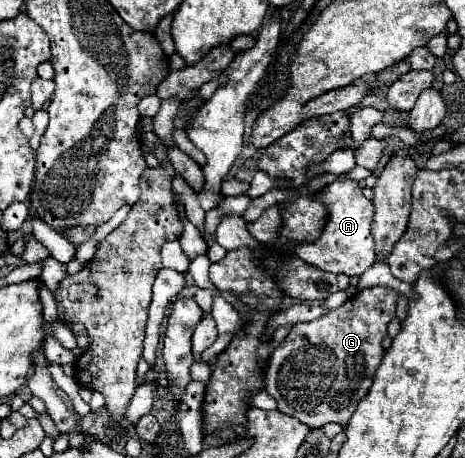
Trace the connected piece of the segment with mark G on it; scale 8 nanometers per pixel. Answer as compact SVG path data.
M374 286L368 290L356 292L342 306L328 310L324 316L320 316L312 322L296 324L288 332L288 336L282 340L282 344L272 352L266 372L264 372L266 390L270 396L276 398L278 410L288 416L294 416L296 420L300 420L302 424L308 424L310 428L318 428L328 422L346 426L348 420L352 418L352 412L356 410L360 398L372 386L374 372L384 354L382 340L386 336L386 326L396 312L396 298L398 298L398 294L392 288Z

